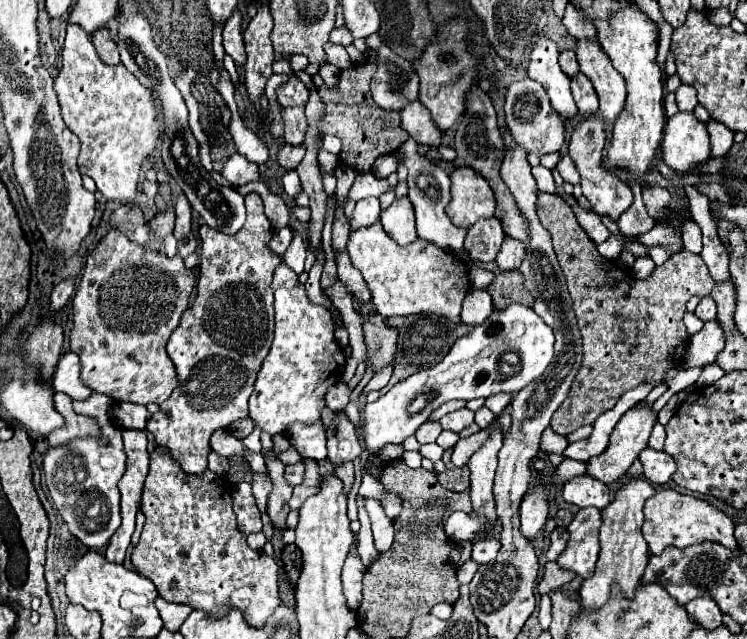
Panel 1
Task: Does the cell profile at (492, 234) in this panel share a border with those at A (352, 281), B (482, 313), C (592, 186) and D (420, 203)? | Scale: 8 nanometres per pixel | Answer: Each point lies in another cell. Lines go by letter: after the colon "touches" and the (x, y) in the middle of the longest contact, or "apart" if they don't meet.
A: apart
B: apart
C: apart
D: touches (464, 242)

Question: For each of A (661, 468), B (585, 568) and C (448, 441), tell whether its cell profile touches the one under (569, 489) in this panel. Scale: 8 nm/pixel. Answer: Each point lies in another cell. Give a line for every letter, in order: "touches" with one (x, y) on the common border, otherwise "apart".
A: apart
B: touches (590, 506)
C: apart

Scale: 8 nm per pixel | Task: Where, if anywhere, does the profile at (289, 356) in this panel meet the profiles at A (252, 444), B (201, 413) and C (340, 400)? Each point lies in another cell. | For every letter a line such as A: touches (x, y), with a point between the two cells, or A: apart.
A: touches (258, 424)
B: touches (272, 339)
C: touches (326, 391)

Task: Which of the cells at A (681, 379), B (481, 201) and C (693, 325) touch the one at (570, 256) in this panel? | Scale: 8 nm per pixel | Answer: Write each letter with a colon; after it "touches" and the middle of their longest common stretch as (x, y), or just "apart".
A: touches (668, 370)
B: apart
C: touches (684, 325)

